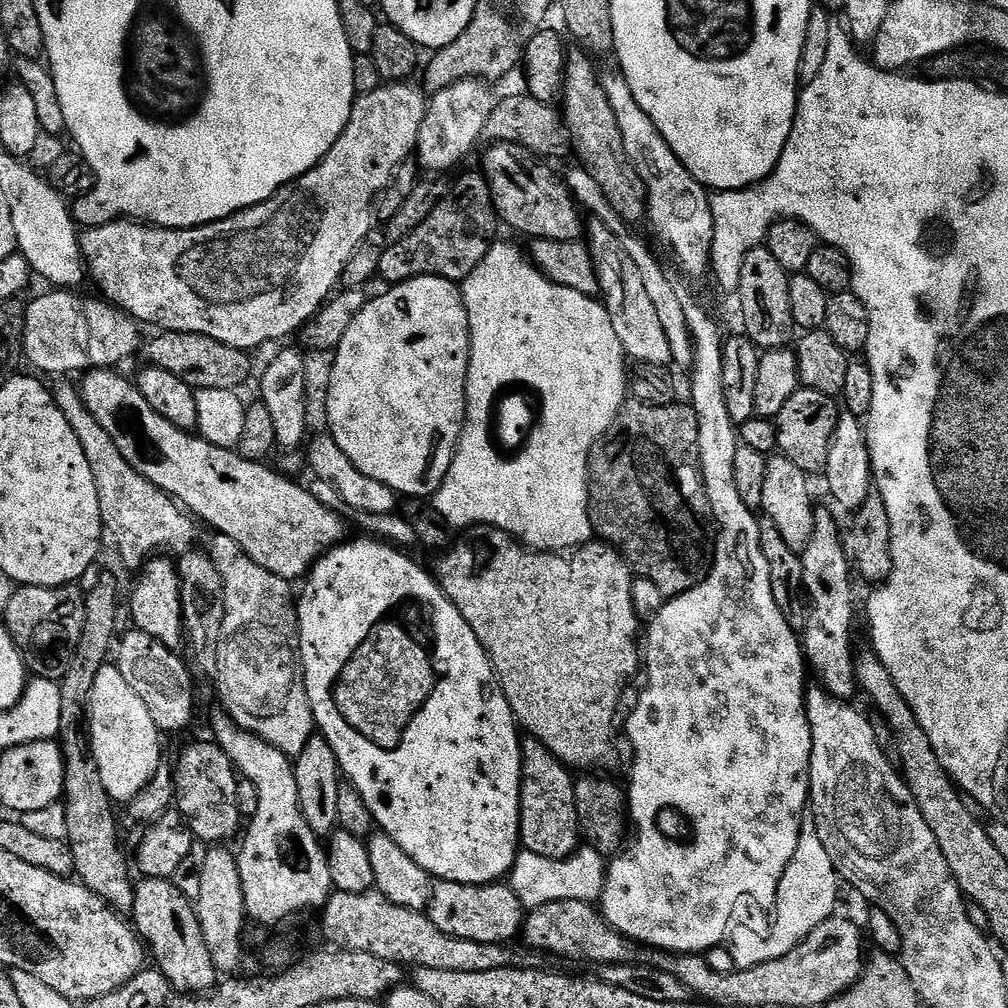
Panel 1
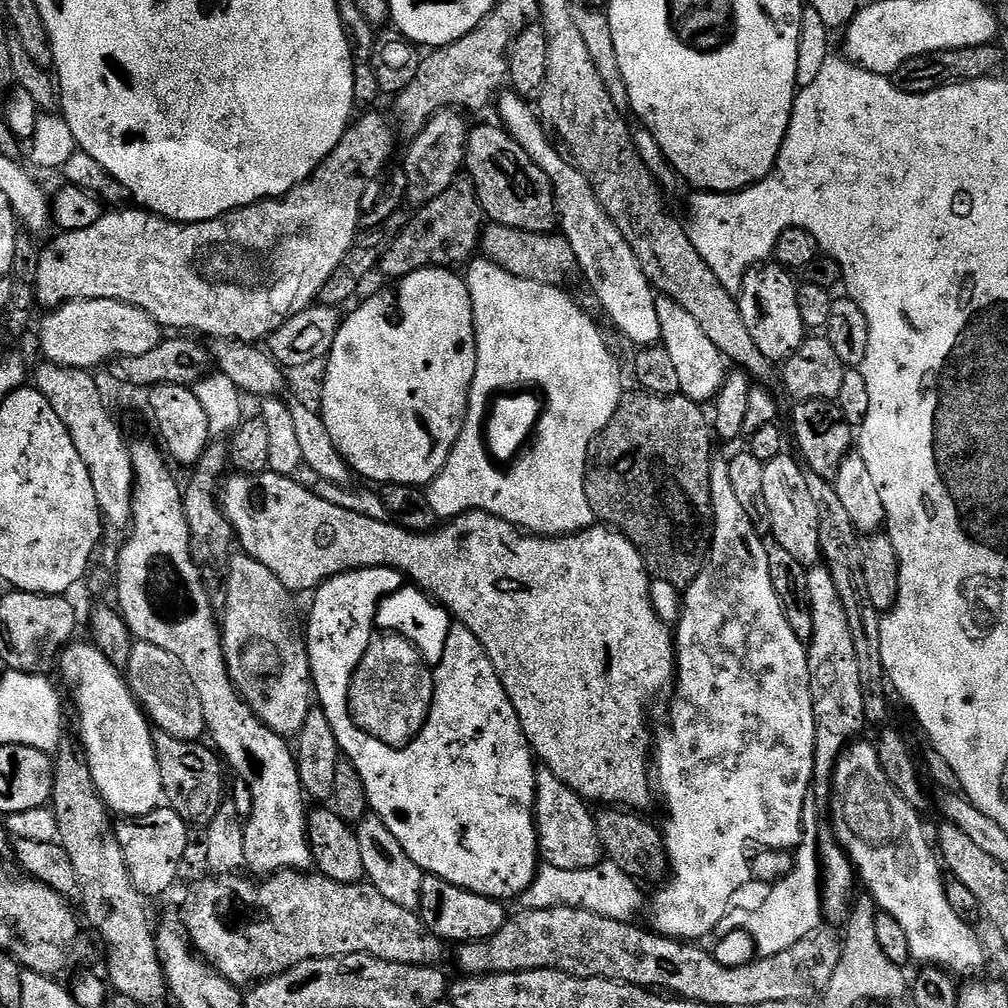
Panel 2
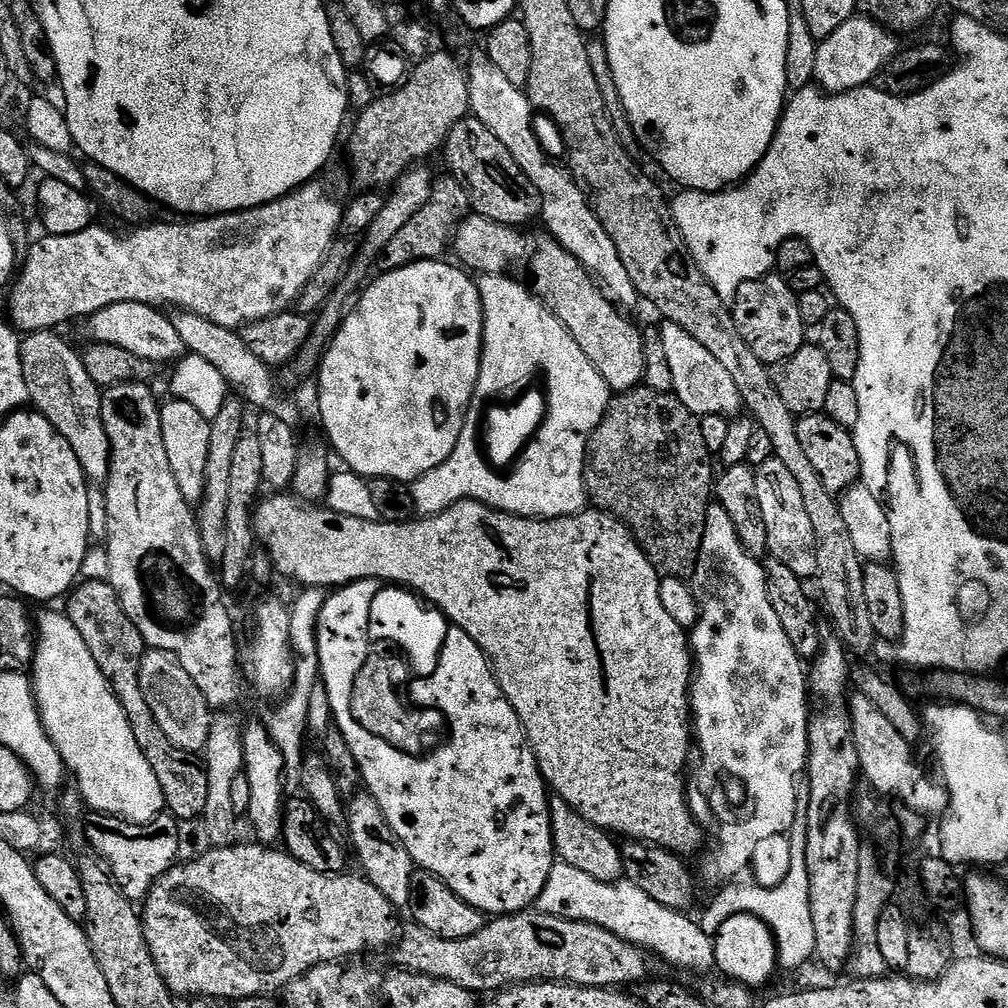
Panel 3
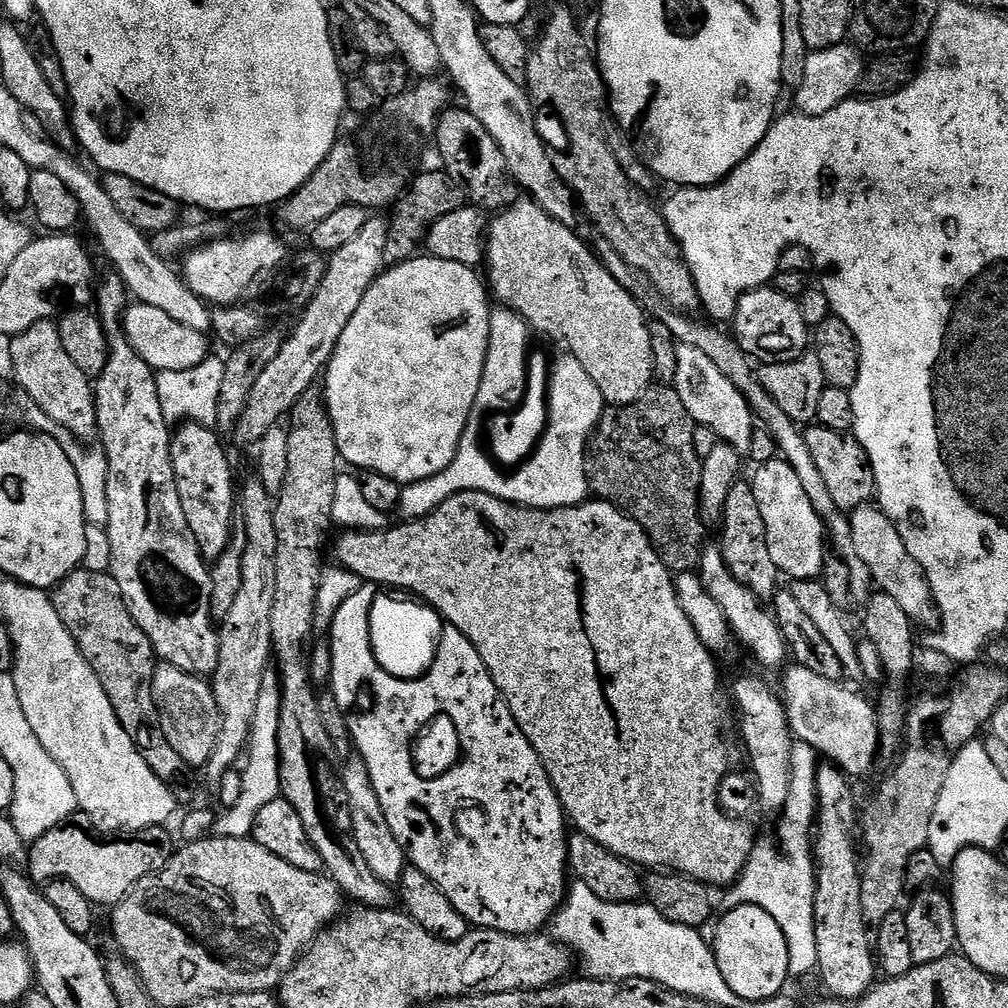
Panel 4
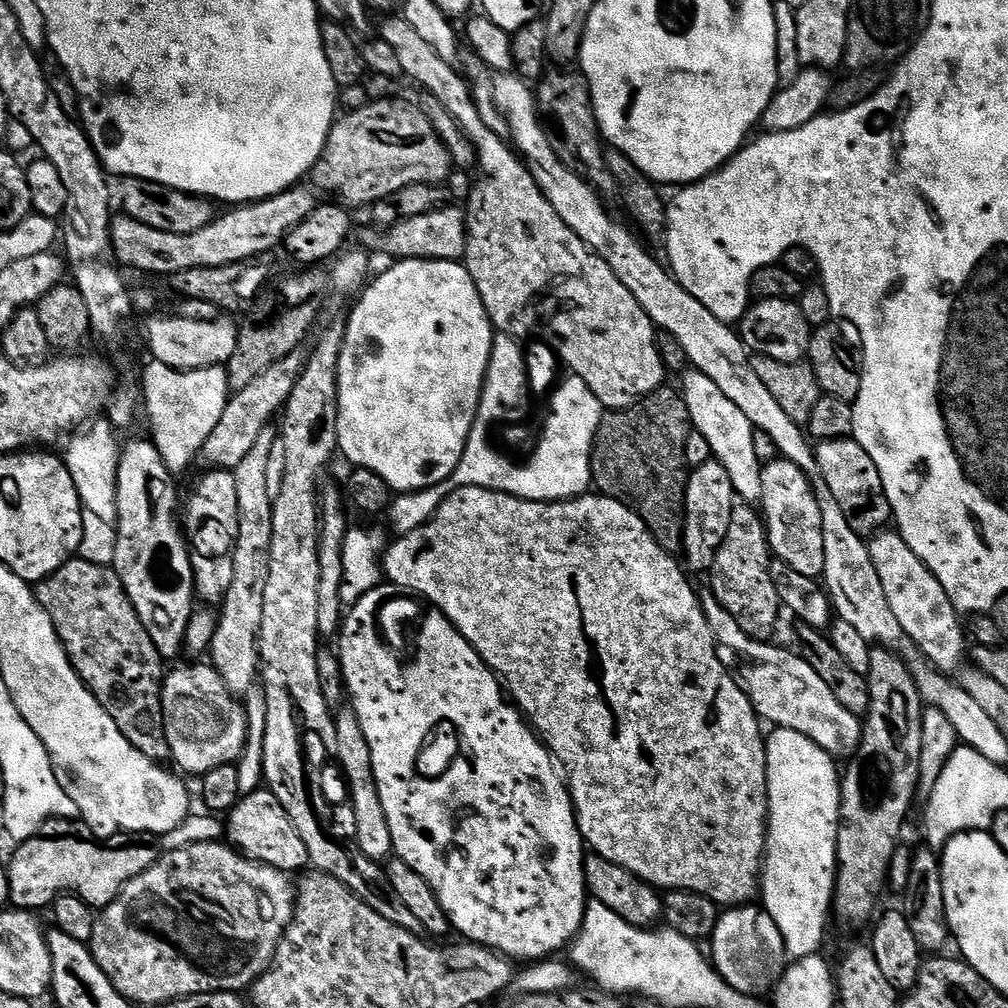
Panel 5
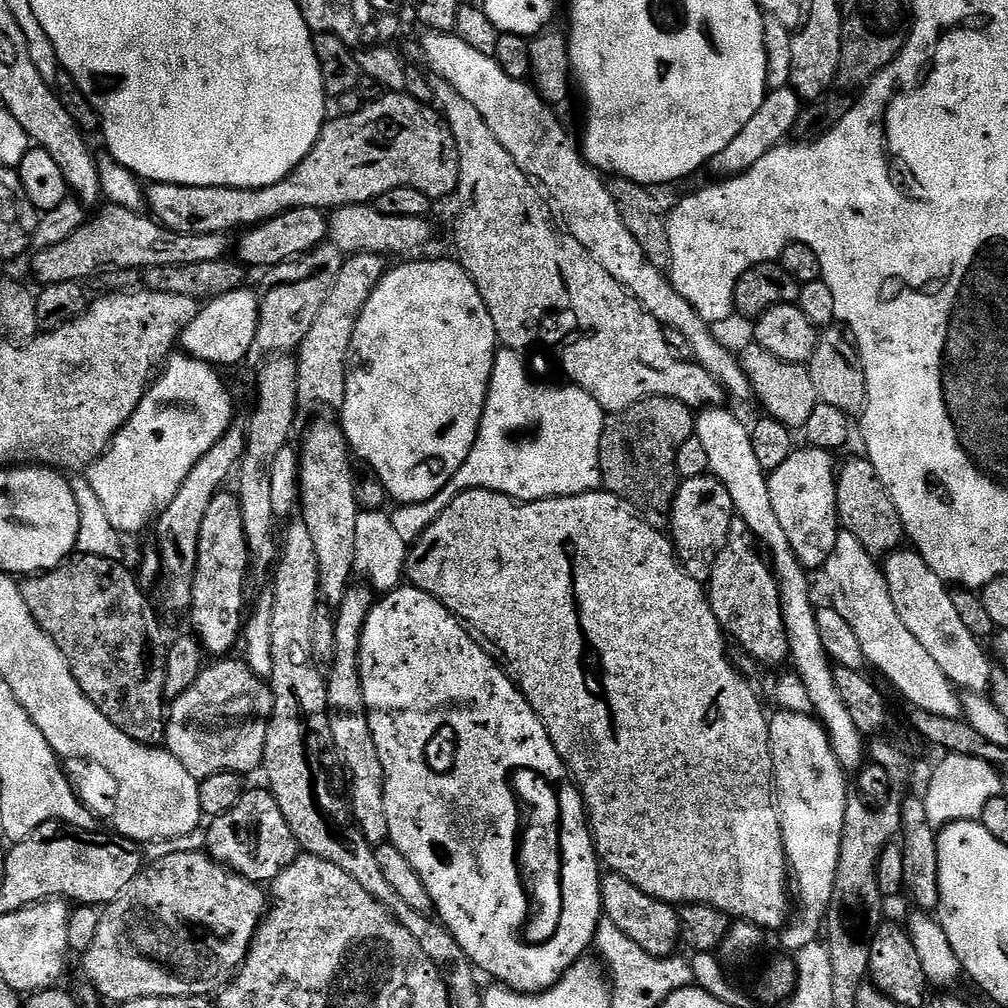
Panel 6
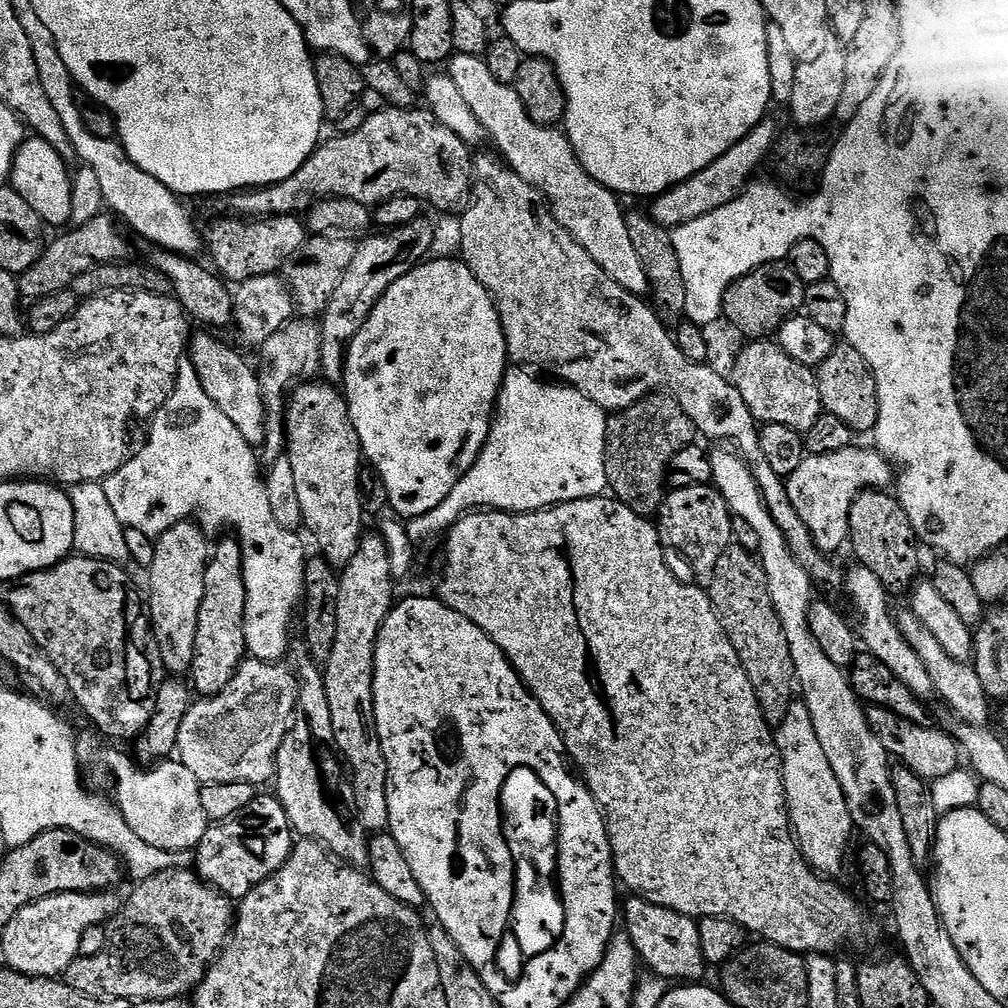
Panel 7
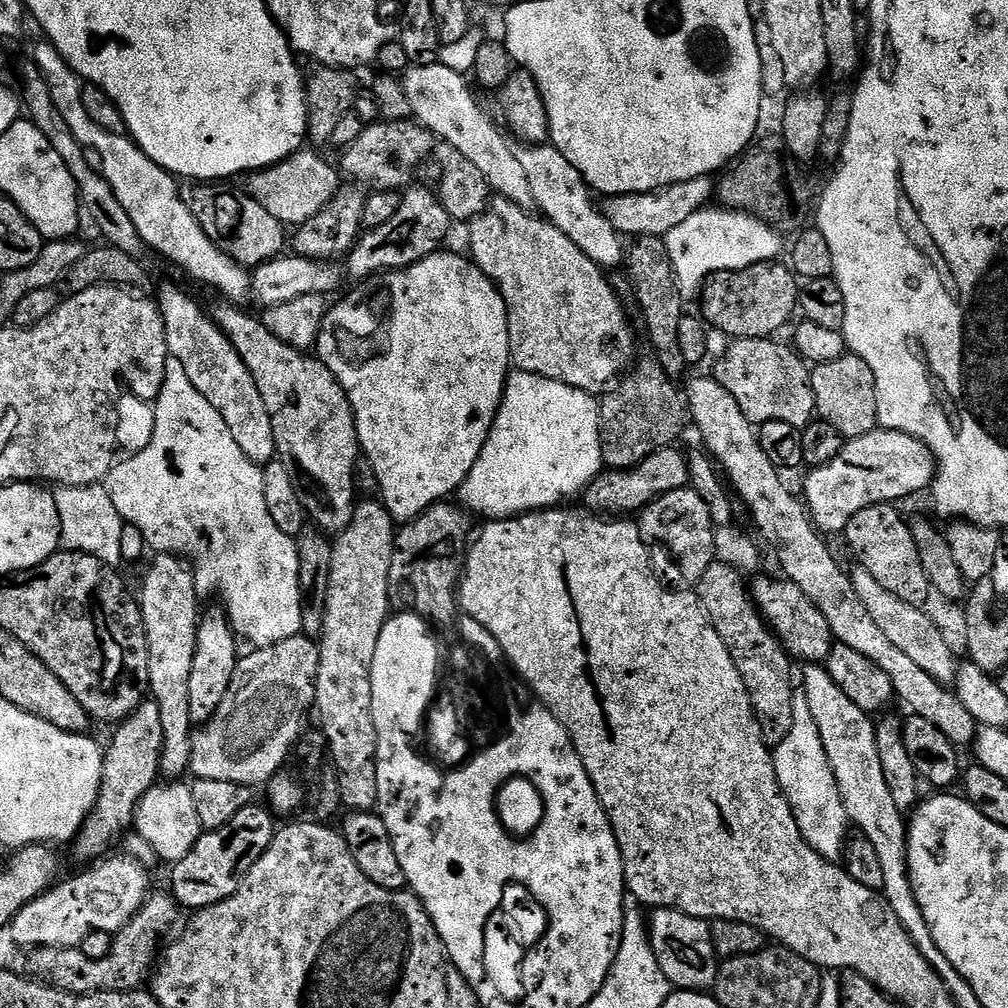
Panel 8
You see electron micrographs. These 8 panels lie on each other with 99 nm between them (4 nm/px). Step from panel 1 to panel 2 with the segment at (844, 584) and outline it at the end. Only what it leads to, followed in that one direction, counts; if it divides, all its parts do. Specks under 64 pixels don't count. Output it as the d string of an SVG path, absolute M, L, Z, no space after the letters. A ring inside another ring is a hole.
M823 566L807 569L802 580L810 618L812 637L806 642L808 649L808 673L810 674L810 698L814 710L814 796L820 802L827 801L830 795L830 781L836 769L838 758L856 736L866 728L864 707L862 706L862 681L858 675L858 661L854 642L847 624L846 610L838 598L830 570Z

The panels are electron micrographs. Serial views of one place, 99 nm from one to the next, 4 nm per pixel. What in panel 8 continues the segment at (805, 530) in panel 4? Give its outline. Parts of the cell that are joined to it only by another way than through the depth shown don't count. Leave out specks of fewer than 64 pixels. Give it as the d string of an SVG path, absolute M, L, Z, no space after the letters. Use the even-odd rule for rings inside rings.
M877 427L870 434L862 434L862 438L847 441L838 458L807 474L802 499L813 524L821 533L840 534L850 518L858 514L858 510L866 510L866 506L901 502L907 496L918 495L923 488L924 491L931 489L936 478L936 461L921 440Z

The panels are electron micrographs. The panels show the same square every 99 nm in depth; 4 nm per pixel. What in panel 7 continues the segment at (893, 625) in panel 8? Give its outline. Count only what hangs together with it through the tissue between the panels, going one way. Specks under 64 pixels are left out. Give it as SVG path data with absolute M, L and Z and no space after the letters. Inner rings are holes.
M910 610L897 611L894 619L906 642L910 642L914 654L918 654L922 666L926 666L926 674L930 674L933 693L944 699L945 706L952 711L951 715L966 724L987 725L990 701L986 690L982 690L982 682L972 669L971 663L950 658L950 654L942 650L938 638L934 638L934 634L930 634L930 630L926 630L926 626L922 626L922 622L918 622L918 618Z

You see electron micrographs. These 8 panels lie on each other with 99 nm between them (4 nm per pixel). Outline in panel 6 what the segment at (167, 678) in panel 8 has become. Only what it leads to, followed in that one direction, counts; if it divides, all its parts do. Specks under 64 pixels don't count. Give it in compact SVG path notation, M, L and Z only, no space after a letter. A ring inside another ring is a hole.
M233 426L229 428L220 441L214 444L212 449L194 466L194 470L190 470L190 474L186 474L186 482L182 482L182 486L178 490L178 494L174 494L174 502L170 502L170 506L166 506L166 510L160 513L158 523L155 525L156 540L158 551L160 554L160 567L162 569L163 579L168 579L168 604L176 612L187 613L192 607L192 587L194 586L194 578L196 577L196 563L198 562L198 540L202 534L202 518L206 518L206 509L210 506L210 502L216 496L217 492L225 487L224 484L228 480L228 475L235 473L240 467L240 459L244 457L244 441L246 432L243 427Z

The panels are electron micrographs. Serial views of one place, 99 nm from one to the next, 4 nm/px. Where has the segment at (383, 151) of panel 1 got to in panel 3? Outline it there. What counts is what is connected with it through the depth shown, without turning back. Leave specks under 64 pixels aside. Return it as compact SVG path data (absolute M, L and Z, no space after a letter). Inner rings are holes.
M313 178L282 198L257 208L192 218L187 221L189 224L153 222L133 227L125 236L99 226L78 234L41 235L41 240L33 243L29 257L11 285L12 297L8 300L11 323L24 334L47 332L59 329L59 324L67 320L76 320L79 316L87 318L118 302L153 306L173 304L173 309L193 312L202 318L210 318L210 322L218 322L218 326L233 330L287 312L299 301L302 286L310 282L314 270L318 270L342 228L342 204L328 193L326 185L318 181Z

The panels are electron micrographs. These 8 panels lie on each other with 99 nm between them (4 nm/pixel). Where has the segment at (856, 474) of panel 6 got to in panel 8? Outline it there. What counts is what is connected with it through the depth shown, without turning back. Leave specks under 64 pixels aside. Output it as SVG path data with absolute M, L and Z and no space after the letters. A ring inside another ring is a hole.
M895 503L866 506L866 510L858 510L850 518L850 522L842 533L848 539L852 552L856 555L855 563L865 568L880 585L886 586L894 598L902 598L902 602L910 602L917 606L927 605L930 587L926 573L922 570L918 549L911 533L911 523L899 512Z

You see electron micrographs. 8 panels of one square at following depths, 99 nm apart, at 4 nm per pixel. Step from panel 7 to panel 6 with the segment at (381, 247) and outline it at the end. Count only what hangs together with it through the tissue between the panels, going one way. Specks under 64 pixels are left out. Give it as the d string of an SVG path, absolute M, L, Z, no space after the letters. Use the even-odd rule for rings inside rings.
M358 254L345 259L342 274L338 274L338 282L334 282L334 290L326 294L326 302L322 302L322 310L318 310L318 318L314 318L310 334L306 334L298 349L298 398L301 409L343 408L354 330L370 294L374 294L384 276L384 264L385 257L378 254Z

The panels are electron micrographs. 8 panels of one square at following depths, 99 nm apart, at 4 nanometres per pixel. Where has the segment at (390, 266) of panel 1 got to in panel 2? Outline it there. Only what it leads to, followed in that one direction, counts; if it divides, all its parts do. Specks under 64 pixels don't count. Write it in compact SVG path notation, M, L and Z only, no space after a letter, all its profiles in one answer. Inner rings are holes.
M457 182L442 190L438 198L434 198L428 204L419 209L416 217L409 219L404 228L394 238L394 242L388 245L388 249L380 256L378 265L379 275L389 276L389 281L401 280L403 276L414 274L423 268L451 269L452 264L467 265L477 255L481 235L486 227L486 217L480 209L480 199L476 196L476 190L468 182Z

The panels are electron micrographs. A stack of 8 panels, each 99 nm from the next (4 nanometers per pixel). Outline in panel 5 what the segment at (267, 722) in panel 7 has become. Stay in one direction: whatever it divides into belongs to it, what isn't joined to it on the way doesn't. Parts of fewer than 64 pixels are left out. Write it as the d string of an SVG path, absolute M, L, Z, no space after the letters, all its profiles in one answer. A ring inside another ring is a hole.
M196 662L193 668L176 668L167 673L164 678L164 689L160 701L164 707L164 725L166 738L170 742L172 751L171 763L181 773L189 772L196 778L203 777L204 773L214 770L223 764L236 764L248 744L248 716L239 699L229 692L216 673L215 668L208 662Z

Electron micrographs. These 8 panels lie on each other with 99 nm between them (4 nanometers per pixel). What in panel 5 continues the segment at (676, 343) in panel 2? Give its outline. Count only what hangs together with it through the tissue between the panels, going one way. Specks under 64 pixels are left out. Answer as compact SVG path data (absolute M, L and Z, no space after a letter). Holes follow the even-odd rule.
M695 370L683 373L684 388L682 395L686 402L686 410L690 410L690 418L695 432L702 434L706 442L710 442L710 450L719 464L726 466L726 474L730 474L730 482L734 482L734 490L741 501L753 506L763 501L762 496L762 474L764 469L754 454L754 434L756 429L752 427L750 418L718 390L715 382L710 382L706 374Z

